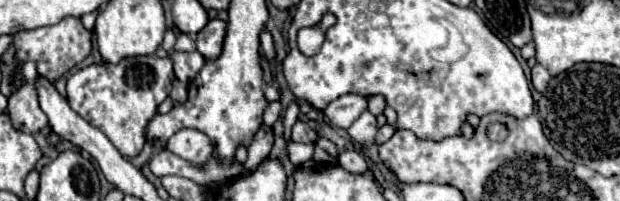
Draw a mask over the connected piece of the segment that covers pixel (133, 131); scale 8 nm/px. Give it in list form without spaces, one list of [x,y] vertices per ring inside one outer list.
[[[158,56],[124,58],[118,64],[90,64],[66,82],[66,98],[70,108],[88,124],[100,128],[116,150],[126,156],[138,156],[144,148],[146,124],[156,114],[158,106],[168,98],[174,82],[172,60]]]

